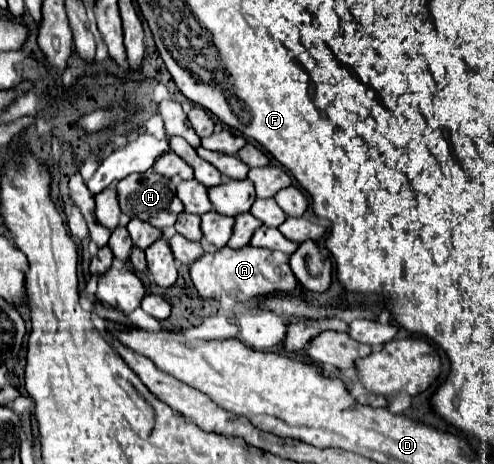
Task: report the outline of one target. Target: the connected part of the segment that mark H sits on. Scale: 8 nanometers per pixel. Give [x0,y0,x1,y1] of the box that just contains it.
[117,171,183,229]

